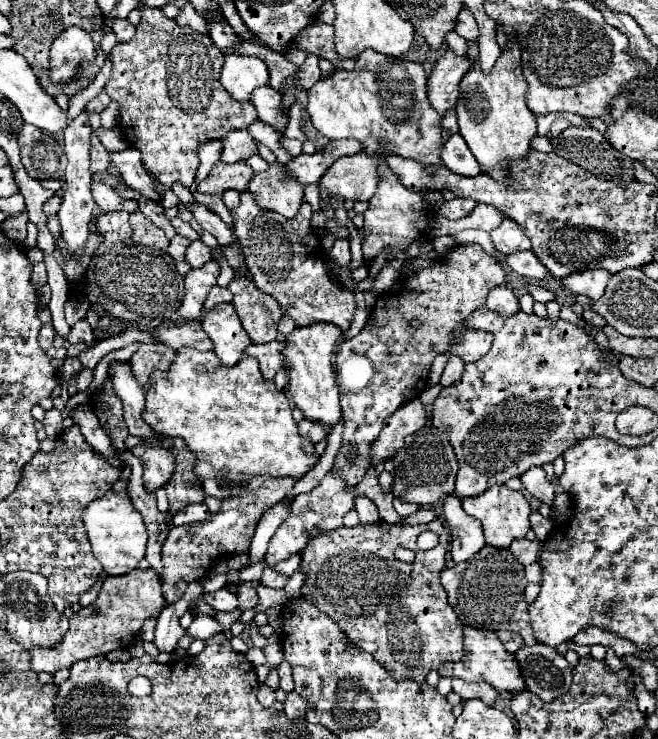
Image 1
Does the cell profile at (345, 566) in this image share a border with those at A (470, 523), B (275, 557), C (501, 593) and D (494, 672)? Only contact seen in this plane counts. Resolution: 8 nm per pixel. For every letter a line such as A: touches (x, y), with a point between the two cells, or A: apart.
A: touches (449, 537)
B: touches (320, 534)
C: touches (447, 598)
D: touches (462, 652)

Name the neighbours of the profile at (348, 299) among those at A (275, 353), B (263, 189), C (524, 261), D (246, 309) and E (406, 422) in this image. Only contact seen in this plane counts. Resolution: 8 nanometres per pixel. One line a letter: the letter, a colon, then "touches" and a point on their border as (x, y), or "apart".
A: apart
B: touches (274, 210)
C: apart
D: touches (266, 293)
E: apart

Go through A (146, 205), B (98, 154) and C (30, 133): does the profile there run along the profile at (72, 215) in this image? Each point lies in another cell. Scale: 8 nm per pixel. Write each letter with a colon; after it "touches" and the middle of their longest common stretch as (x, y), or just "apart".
A: apart
B: touches (89, 156)
C: touches (66, 159)

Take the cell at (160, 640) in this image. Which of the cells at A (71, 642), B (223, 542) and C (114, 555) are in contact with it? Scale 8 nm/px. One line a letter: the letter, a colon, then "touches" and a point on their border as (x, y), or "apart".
A: touches (160, 613)
B: touches (184, 591)
C: apart

